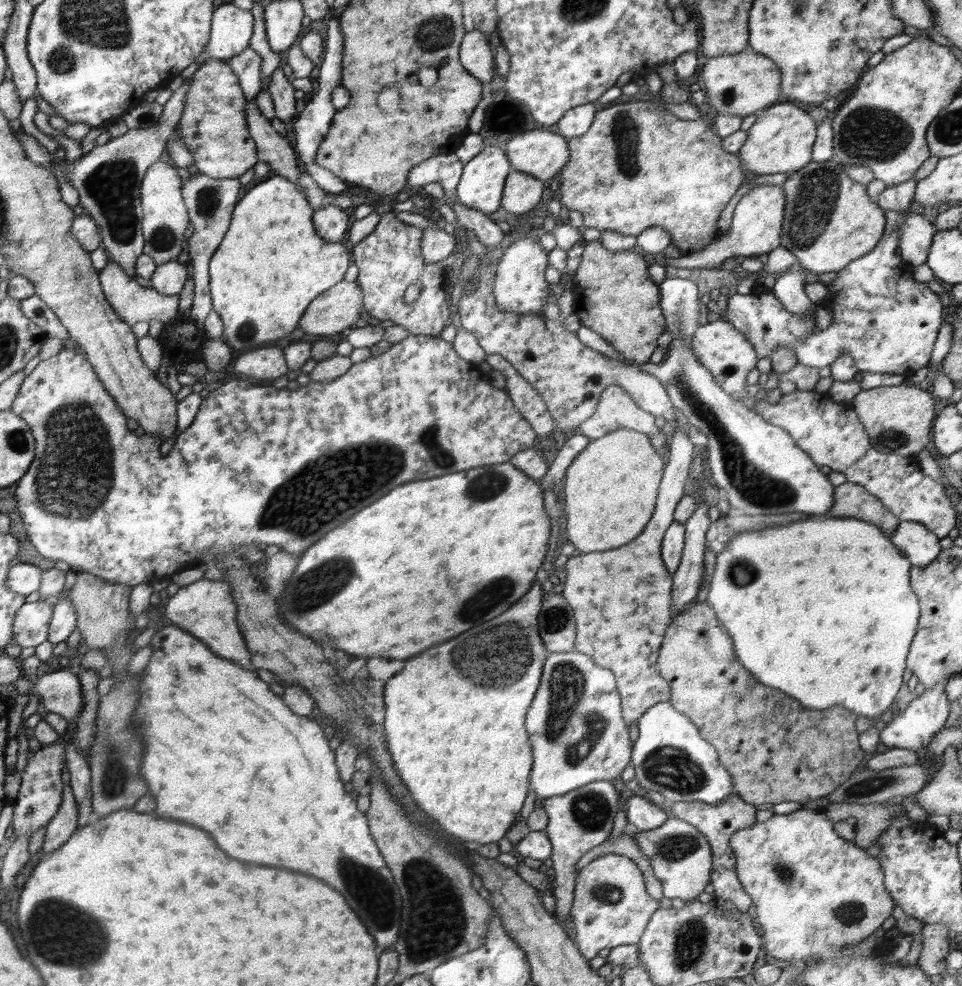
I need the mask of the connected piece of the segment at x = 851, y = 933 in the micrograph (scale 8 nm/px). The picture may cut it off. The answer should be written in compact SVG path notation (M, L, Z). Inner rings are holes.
M798 809L789 814L774 814L768 820L762 823L755 822L752 826L741 828L732 834L729 840L730 848L735 856L735 869L738 874L738 880L744 887L744 890L750 895L754 906L756 906L756 920L762 927L764 933L761 936L761 944L766 946L767 954L770 960L817 960L826 954L843 950L846 947L854 947L862 940L866 940L870 934L878 930L884 924L886 918L893 916L895 902L892 896L884 886L884 871L877 857L866 855L866 848L856 846L853 841L847 841L836 834L834 824L830 822L824 809Z

